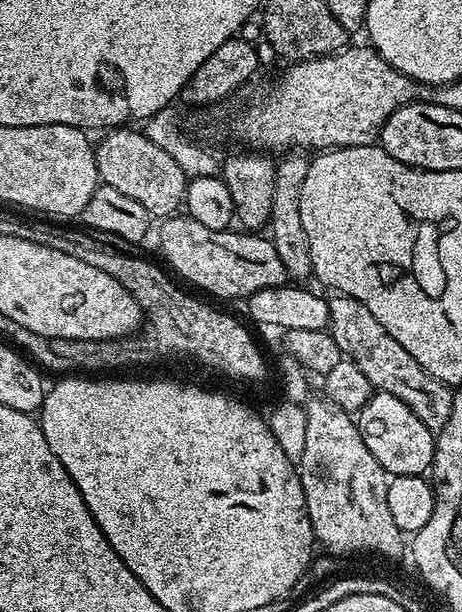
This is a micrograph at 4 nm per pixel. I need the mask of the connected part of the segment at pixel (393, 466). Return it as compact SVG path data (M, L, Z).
M372 392L370 399L358 410L357 424L361 439L370 454L377 459L391 477L426 474L435 458L436 434L425 423L417 419L409 406L399 398L382 392Z

